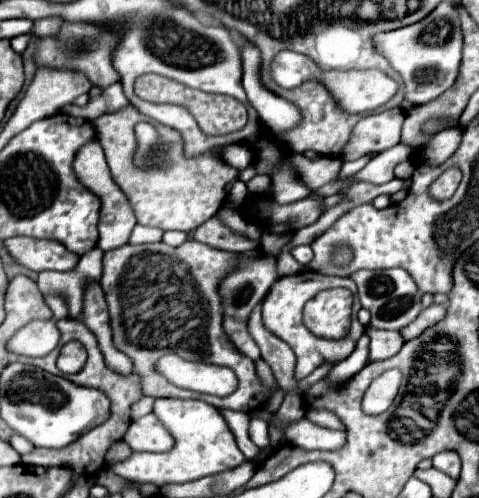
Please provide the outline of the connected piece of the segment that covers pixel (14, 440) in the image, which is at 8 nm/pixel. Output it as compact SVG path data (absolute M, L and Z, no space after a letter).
M12 435L12 437L10 437L10 441L14 449L16 449L20 455L24 455L32 451L32 444L28 439L24 439L22 435Z

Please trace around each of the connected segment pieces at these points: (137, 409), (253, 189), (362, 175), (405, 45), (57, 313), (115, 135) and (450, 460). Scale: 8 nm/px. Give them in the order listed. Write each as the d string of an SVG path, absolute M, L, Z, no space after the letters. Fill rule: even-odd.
M142 397L142 399L138 399L138 401L132 405L132 419L140 419L140 417L144 417L146 413L150 413L150 411L152 411L152 403L154 403L152 397Z
M256 175L246 185L248 185L248 191L250 193L262 193L262 191L266 191L266 187L272 185L272 179L268 175Z
M398 143L396 147L390 147L382 153L378 153L362 171L347 177L344 180L342 190L349 187L355 181L368 183L388 183L394 179L394 167L406 159L410 159L412 147L406 143Z
M440 3L428 17L414 25L378 33L372 37L372 41L376 51L390 61L394 71L400 73L406 85L404 97L414 105L424 105L436 99L456 81L462 59L462 33L456 9L450 3Z
M46 297L46 303L48 303L48 307L52 309L52 313L54 313L54 319L66 319L68 317L68 311L66 311L66 305L64 305L64 301L60 301L58 297Z
M126 105L114 113L104 113L98 119L94 119L92 125L98 131L96 135L104 149L112 179L128 197L130 207L134 209L136 221L140 225L160 227L164 231L178 229L188 233L216 215L216 211L222 207L222 201L226 197L226 185L238 177L238 171L228 163L224 163L224 159L220 157L220 147L212 147L198 157L186 157L182 133L172 127L158 125L158 121L142 115L134 105ZM138 121L148 121L158 131L154 161L158 163L162 161L162 165L154 167L152 171L144 171L138 165L134 165L138 141L132 127Z
M444 451L432 457L432 463L436 469L444 471L448 477L458 479L460 475L460 457L456 455L456 451Z

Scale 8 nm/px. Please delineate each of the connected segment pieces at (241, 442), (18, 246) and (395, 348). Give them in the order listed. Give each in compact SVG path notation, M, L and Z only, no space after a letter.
M222 411L226 423L230 425L234 437L236 437L236 443L240 447L240 451L244 453L246 459L254 459L258 455L258 447L252 443L250 435L248 435L248 423L250 423L250 417L248 413L234 413L234 411Z
M12 237L6 239L8 253L32 271L72 271L78 265L78 255L68 251L58 241L34 239L34 237Z
M370 331L370 357L368 361L382 361L396 355L402 347L402 337L396 331Z

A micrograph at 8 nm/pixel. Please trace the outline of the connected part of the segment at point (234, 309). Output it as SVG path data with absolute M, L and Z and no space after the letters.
M264 255L264 257L258 257L258 259L244 257L244 261L236 261L232 271L220 281L220 287L218 287L218 293L220 293L220 299L222 299L222 311L224 311L224 331L226 331L228 339L232 341L232 345L252 361L260 359L260 351L258 351L256 343L252 343L252 337L248 335L246 321L248 321L248 315L250 315L252 307L268 293L270 285L278 278L276 261L274 261L272 255Z

